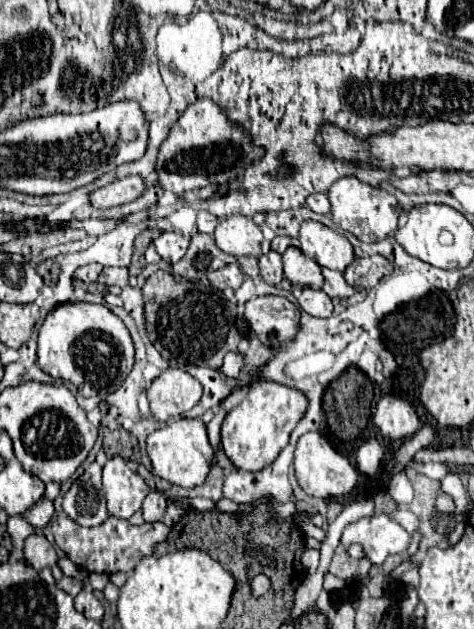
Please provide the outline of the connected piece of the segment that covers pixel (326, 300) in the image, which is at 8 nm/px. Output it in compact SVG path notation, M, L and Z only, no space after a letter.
M304 287L298 297L298 305L302 307L302 311L306 311L314 317L330 317L332 315L332 299L322 289Z

